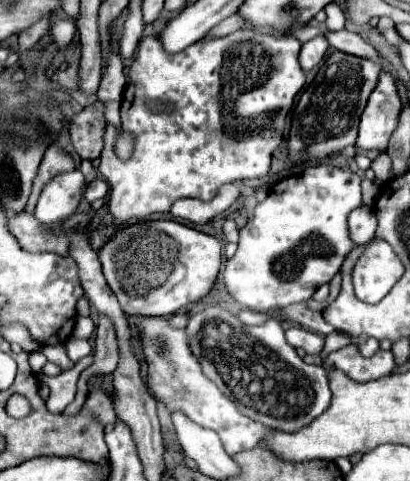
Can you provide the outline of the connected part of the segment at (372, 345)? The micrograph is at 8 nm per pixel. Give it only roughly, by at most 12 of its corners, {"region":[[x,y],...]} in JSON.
{"region":[[377,339],[359,341],[353,343],[361,349],[365,357],[373,357],[379,351]]}

